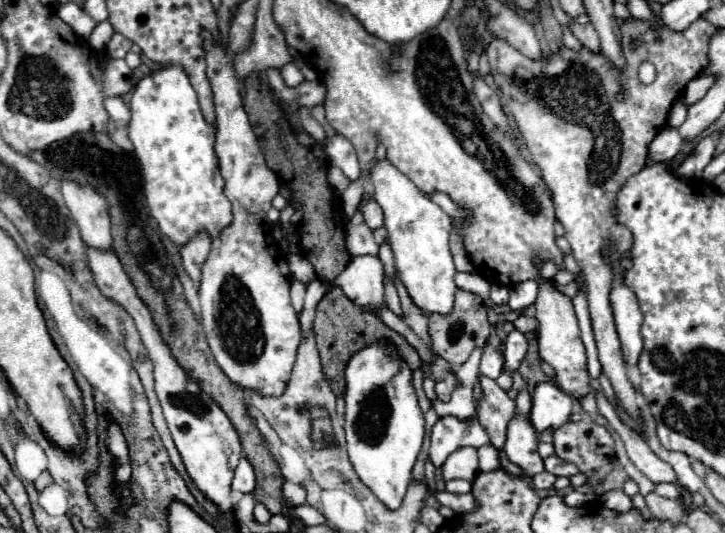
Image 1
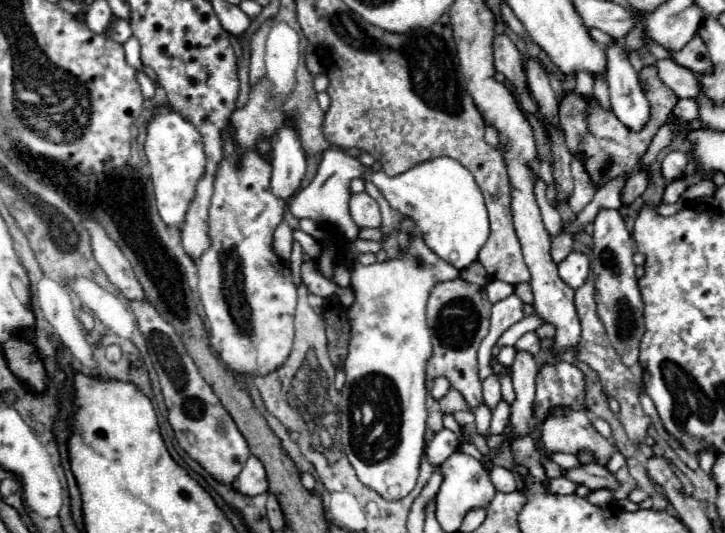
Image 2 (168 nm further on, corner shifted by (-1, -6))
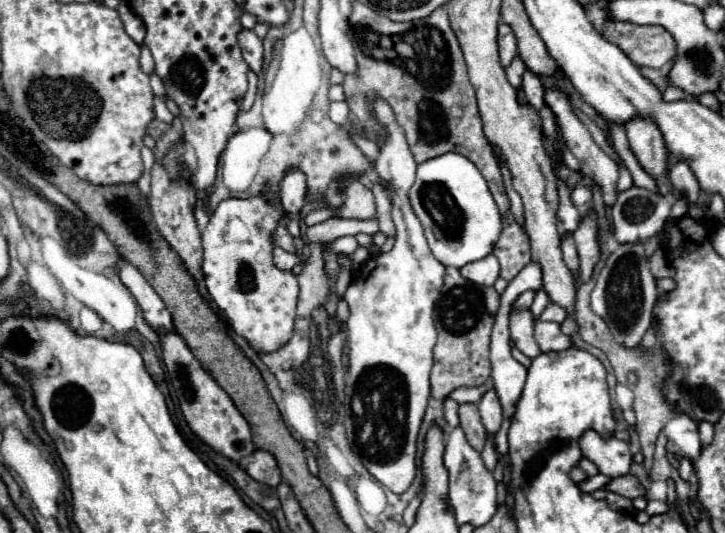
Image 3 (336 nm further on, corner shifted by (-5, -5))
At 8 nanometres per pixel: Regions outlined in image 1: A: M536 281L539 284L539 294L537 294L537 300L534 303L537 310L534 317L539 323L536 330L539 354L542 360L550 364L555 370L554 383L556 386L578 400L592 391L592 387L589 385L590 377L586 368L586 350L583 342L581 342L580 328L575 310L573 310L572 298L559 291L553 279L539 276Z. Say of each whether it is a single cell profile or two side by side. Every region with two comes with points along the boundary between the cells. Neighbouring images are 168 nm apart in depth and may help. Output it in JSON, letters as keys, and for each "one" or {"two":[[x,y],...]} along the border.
{"A":"one"}

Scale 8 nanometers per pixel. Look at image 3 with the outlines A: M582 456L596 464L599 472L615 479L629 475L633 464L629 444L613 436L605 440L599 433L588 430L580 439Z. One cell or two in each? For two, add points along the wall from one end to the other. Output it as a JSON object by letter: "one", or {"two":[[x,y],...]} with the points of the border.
{"A":"one"}

